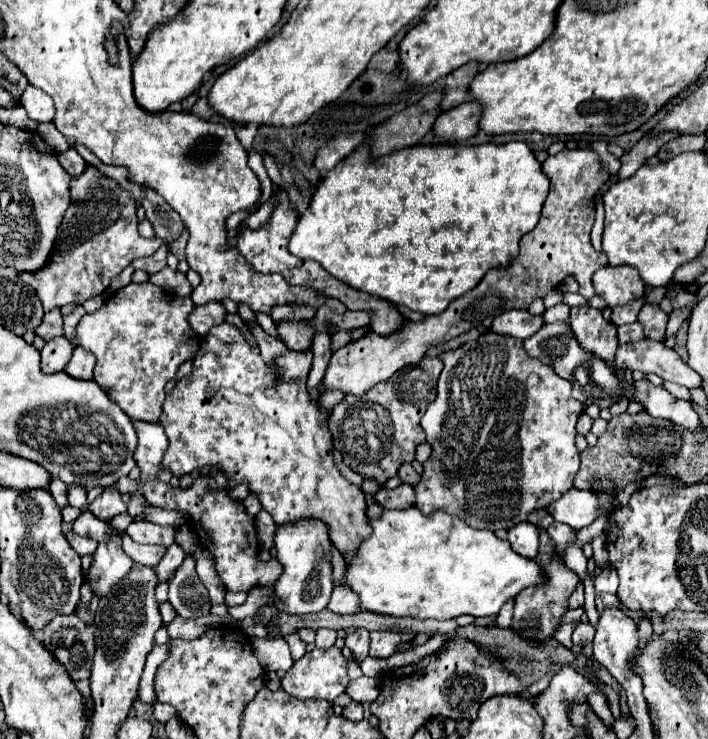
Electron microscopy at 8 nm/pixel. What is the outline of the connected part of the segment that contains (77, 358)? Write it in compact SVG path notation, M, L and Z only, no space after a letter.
M76 346L74 348L74 354L70 358L70 362L66 364L64 372L70 374L72 378L80 378L80 380L92 380L92 370L94 370L94 354Z

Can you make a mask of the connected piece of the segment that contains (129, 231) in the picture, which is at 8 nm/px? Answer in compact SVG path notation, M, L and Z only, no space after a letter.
M86 166L80 176L70 180L70 206L64 212L52 256L44 268L22 272L20 278L36 290L44 312L100 296L128 264L136 258L152 256L160 248L160 240L142 238L136 226L134 194L106 178L98 168Z

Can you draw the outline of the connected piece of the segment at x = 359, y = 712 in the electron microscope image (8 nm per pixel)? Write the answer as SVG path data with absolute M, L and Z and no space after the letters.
M350 702L348 706L344 706L344 710L342 710L342 716L344 716L346 720L360 722L360 720L364 718L364 710L362 710L362 706L360 706L358 702Z

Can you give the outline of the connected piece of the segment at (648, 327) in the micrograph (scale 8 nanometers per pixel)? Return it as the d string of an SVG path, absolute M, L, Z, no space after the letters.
M644 304L638 314L638 320L644 324L644 334L650 340L666 340L668 314L660 310L658 304Z

